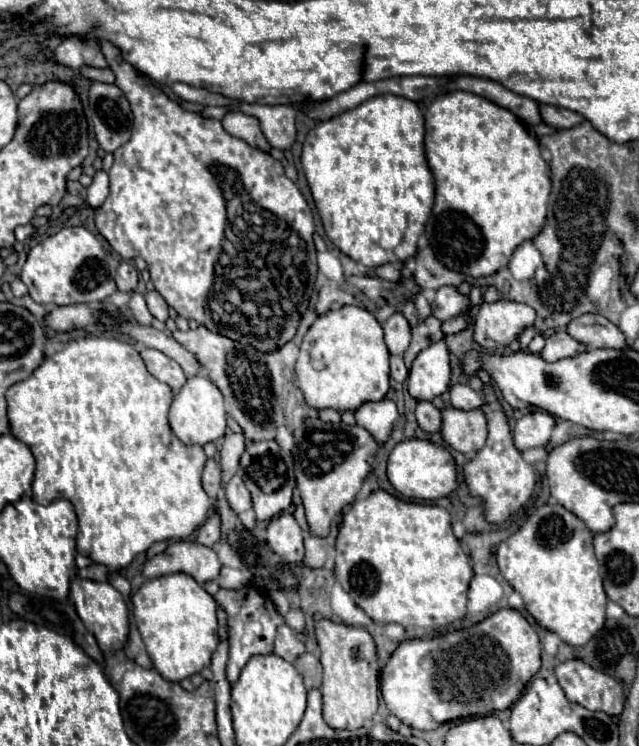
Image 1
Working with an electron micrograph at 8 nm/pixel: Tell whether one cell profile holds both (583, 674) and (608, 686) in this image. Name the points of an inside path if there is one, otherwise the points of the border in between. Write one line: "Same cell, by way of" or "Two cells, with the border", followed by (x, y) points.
Same cell, by way of (594, 681)

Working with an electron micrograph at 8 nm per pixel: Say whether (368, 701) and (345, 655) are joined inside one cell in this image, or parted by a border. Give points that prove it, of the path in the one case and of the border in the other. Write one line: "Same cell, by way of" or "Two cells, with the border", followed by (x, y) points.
Same cell, by way of (352, 680)

